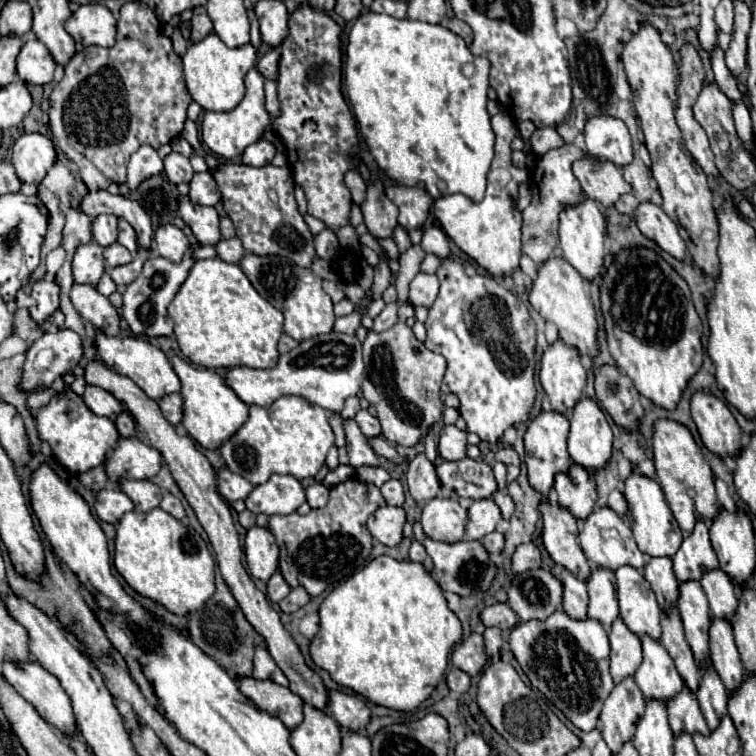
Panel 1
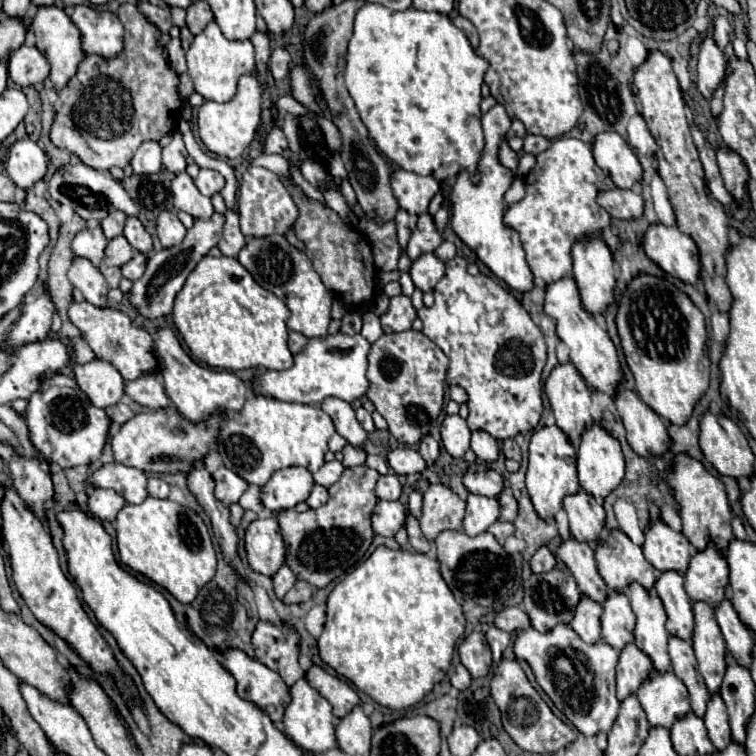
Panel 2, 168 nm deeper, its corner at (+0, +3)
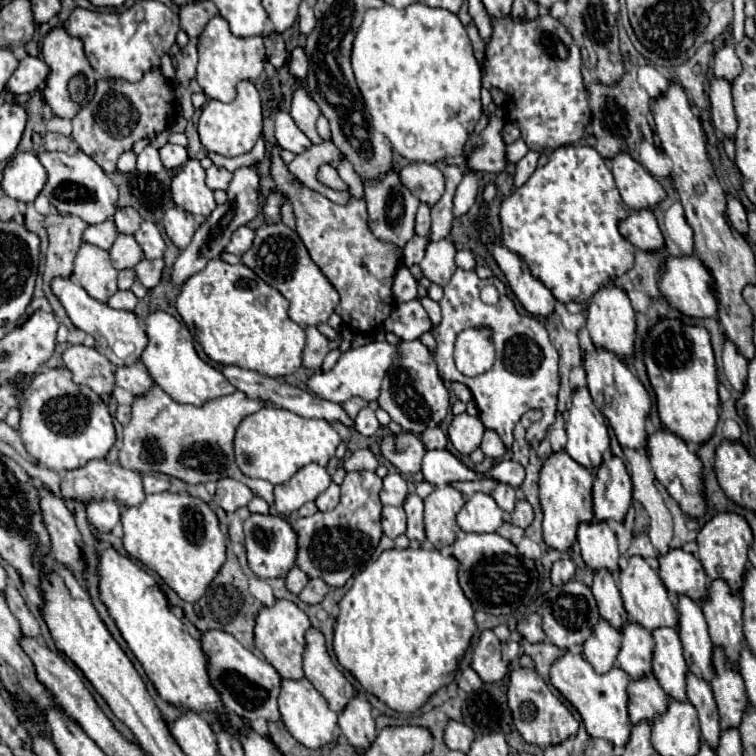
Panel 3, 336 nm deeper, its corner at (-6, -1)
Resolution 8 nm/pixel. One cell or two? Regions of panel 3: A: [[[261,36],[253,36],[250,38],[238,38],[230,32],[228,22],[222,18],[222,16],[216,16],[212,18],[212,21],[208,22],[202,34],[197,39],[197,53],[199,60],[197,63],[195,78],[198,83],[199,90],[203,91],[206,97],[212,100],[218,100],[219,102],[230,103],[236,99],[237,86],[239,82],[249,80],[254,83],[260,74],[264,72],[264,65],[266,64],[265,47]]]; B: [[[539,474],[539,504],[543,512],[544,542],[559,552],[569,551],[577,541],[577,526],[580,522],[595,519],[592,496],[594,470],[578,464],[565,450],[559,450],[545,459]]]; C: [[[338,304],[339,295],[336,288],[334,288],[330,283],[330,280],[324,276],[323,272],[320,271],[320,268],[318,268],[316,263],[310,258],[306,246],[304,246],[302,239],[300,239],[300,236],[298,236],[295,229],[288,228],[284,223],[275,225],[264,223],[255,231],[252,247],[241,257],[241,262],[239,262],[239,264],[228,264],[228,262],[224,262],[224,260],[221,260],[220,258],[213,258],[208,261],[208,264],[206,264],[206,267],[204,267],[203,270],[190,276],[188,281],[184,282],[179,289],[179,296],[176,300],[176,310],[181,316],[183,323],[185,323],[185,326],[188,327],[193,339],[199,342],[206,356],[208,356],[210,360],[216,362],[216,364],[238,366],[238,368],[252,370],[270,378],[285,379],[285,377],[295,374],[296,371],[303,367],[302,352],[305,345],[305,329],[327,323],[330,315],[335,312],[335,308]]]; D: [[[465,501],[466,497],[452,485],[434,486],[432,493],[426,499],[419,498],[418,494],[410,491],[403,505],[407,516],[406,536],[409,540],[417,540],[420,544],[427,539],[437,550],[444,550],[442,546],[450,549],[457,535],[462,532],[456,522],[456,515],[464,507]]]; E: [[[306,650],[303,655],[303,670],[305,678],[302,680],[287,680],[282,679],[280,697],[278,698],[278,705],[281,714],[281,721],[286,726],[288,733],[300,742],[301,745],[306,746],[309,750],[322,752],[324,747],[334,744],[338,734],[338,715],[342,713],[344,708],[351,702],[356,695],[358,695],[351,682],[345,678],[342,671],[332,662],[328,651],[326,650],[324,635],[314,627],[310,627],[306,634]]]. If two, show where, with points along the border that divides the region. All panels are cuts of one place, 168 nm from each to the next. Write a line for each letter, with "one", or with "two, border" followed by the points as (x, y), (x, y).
A: one
B: one
C: two, border (241, 262), (259, 275), (288, 302), (289, 308), (287, 313), (304, 329)
D: two, border (423, 499), (423, 525), (426, 538)
E: two, border (305, 678), (322, 696), (338, 714)

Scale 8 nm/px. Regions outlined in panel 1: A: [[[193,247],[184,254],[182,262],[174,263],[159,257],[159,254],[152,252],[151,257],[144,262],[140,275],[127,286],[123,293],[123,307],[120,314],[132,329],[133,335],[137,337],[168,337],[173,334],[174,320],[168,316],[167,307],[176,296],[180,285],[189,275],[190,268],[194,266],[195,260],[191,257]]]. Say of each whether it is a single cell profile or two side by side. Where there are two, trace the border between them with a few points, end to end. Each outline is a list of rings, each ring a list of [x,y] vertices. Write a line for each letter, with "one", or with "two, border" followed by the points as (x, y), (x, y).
A: one

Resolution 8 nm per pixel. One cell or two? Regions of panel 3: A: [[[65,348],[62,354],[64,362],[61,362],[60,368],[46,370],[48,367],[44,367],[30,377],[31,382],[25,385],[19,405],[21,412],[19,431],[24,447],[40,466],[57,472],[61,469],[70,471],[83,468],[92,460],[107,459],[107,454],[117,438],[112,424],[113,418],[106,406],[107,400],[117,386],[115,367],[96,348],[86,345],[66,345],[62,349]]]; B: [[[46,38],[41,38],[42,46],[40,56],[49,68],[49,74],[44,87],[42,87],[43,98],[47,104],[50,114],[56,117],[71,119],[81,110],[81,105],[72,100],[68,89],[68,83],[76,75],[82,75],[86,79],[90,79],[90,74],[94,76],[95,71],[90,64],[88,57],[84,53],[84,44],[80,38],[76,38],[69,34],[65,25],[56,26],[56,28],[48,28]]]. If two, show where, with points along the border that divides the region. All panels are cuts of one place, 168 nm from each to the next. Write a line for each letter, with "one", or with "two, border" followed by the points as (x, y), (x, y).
A: two, border (61, 365), (70, 372), (72, 378), (77, 383), (85, 385), (106, 400)
B: one

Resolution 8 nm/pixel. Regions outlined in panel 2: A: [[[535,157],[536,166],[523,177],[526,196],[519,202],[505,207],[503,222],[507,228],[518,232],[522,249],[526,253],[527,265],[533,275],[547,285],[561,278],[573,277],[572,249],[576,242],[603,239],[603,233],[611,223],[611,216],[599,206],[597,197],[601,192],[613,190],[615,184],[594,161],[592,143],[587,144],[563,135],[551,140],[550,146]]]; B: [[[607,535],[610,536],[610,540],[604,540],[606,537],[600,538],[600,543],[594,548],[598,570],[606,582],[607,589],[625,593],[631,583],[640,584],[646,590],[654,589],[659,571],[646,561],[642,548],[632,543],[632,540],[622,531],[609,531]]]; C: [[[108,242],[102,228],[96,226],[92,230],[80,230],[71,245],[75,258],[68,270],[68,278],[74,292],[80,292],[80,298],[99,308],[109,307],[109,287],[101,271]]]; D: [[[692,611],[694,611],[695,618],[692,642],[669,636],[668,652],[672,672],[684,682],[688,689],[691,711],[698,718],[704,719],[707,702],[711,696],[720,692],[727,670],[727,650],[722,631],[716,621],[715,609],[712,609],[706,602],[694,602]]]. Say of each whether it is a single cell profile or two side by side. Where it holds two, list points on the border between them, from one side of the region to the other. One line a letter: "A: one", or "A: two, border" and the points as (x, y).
A: one
B: one
C: two, border (75, 256), (87, 257), (100, 267)
D: two, border (691, 642), (697, 670), (705, 683), (707, 691), (711, 695)

